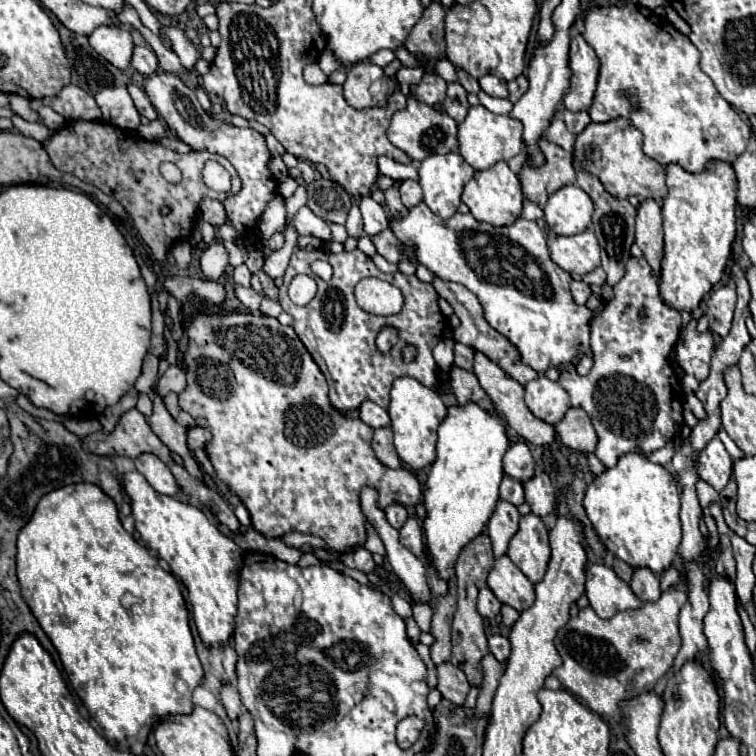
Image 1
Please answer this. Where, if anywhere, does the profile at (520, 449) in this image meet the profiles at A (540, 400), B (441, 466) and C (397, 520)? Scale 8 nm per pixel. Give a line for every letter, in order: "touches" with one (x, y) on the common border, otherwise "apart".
A: apart
B: touches (502, 458)
C: apart

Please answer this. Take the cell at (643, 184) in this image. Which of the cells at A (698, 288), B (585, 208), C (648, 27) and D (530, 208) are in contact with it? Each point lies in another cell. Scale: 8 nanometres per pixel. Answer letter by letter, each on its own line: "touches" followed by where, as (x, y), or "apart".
A: touches (665, 185)
B: apart
C: touches (639, 131)
D: apart

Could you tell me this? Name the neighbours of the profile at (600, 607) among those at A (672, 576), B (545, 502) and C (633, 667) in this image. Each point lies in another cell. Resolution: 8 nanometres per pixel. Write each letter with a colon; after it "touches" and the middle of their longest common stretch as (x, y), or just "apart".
A: apart
B: apart
C: touches (613, 614)

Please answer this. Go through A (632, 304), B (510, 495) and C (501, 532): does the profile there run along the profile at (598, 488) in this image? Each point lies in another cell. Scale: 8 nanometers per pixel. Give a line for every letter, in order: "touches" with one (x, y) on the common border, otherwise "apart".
A: touches (624, 454)
B: apart
C: apart

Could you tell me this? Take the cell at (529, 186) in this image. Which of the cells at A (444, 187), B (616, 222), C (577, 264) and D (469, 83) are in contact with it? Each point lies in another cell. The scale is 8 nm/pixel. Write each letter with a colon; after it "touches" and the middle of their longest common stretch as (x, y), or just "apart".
A: apart
B: touches (575, 176)
C: apart
D: apart

